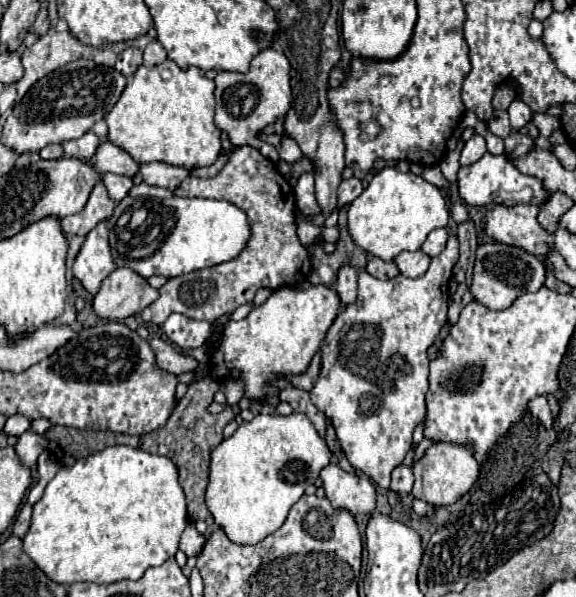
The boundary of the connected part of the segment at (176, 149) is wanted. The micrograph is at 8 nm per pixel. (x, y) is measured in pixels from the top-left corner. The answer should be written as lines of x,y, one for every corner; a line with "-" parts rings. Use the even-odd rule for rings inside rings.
170,59
154,67
142,65
106,115
108,141
128,151
138,163
162,161
180,167
206,167
220,153
220,129
214,123
214,113
214,81
198,67
182,71

